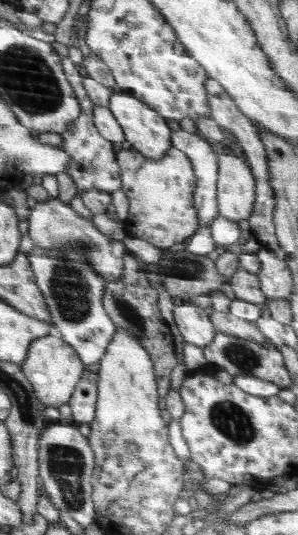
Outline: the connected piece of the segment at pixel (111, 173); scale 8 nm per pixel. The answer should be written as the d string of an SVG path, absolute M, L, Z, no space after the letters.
M65 57L63 63L66 68L67 77L70 79L70 82L74 84L75 92L78 93L79 100L83 105L83 115L79 117L79 120L75 121L69 133L61 135L64 141L63 149L69 151L70 154L75 157L74 162L71 163L70 170L66 171L66 173L74 179L76 185L79 187L78 194L70 204L75 208L75 211L78 211L85 219L91 220L93 212L87 207L82 195L90 189L105 190L110 193L117 191L117 189L122 189L121 169L117 167L111 141L103 137L101 133L98 132L98 129L95 128L95 104L90 99L88 90L84 84L85 75L81 73L80 66L71 58Z

